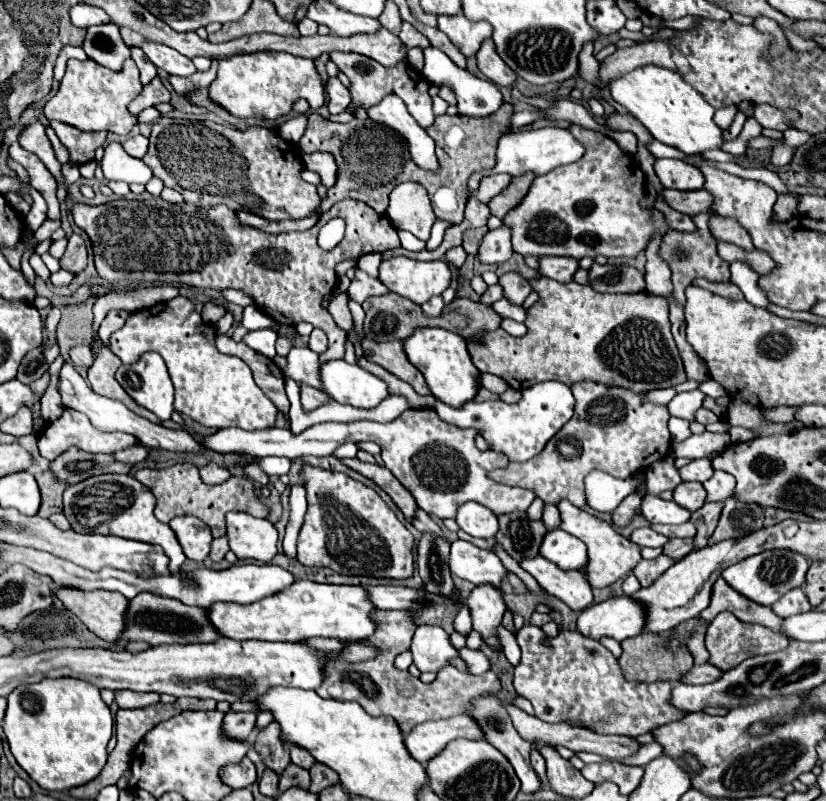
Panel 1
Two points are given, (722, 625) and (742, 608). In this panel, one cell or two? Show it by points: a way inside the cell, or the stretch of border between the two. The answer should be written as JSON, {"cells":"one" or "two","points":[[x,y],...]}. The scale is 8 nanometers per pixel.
{"cells":"two","points":[[709,622],[712,622],[720,613],[730,612],[740,621],[758,624],[779,633]]}

